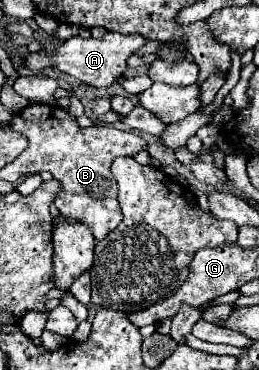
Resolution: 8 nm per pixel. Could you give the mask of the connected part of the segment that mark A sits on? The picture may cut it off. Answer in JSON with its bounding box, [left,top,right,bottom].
[27,32,151,88]

